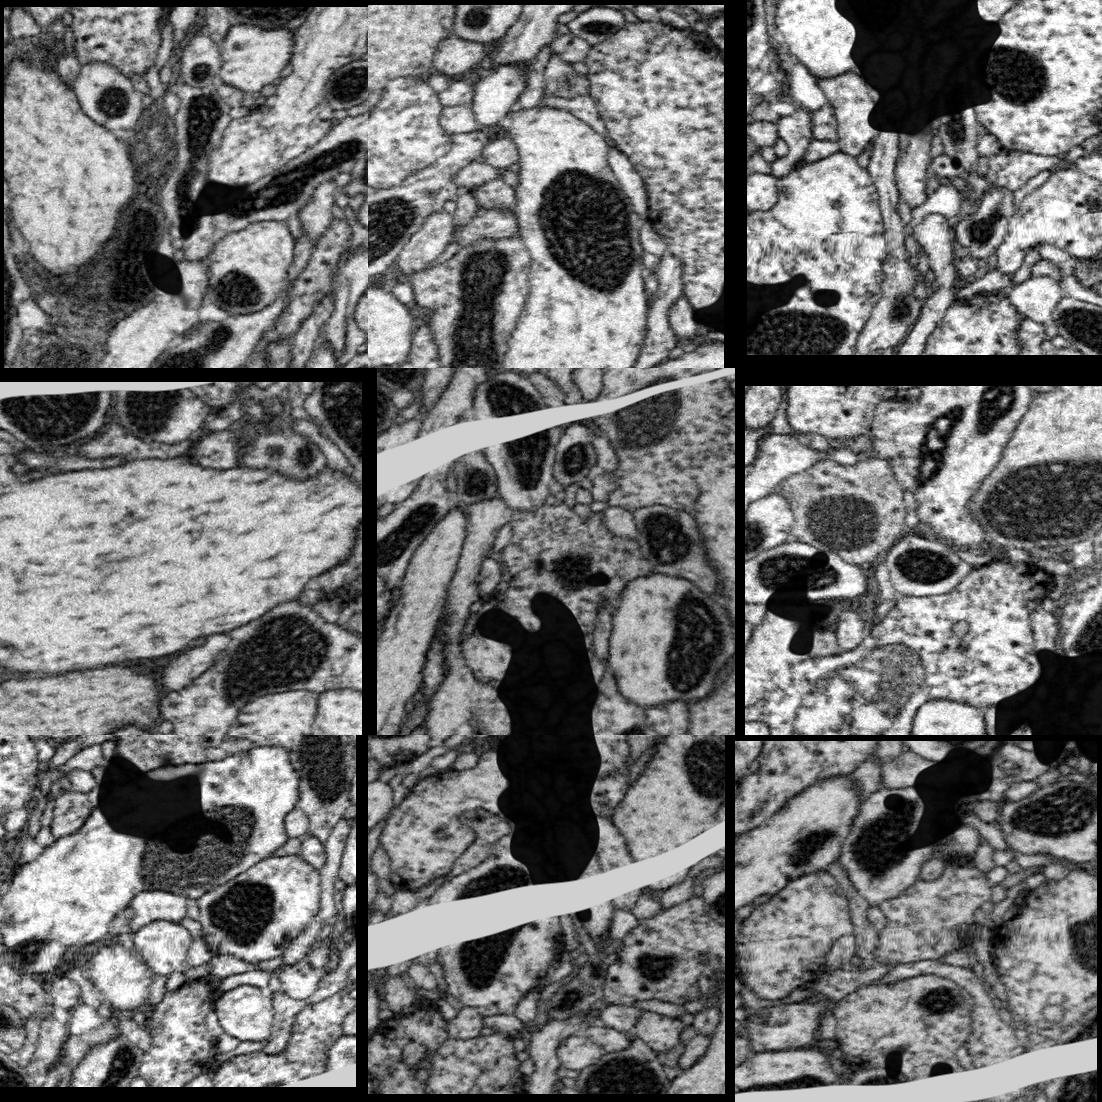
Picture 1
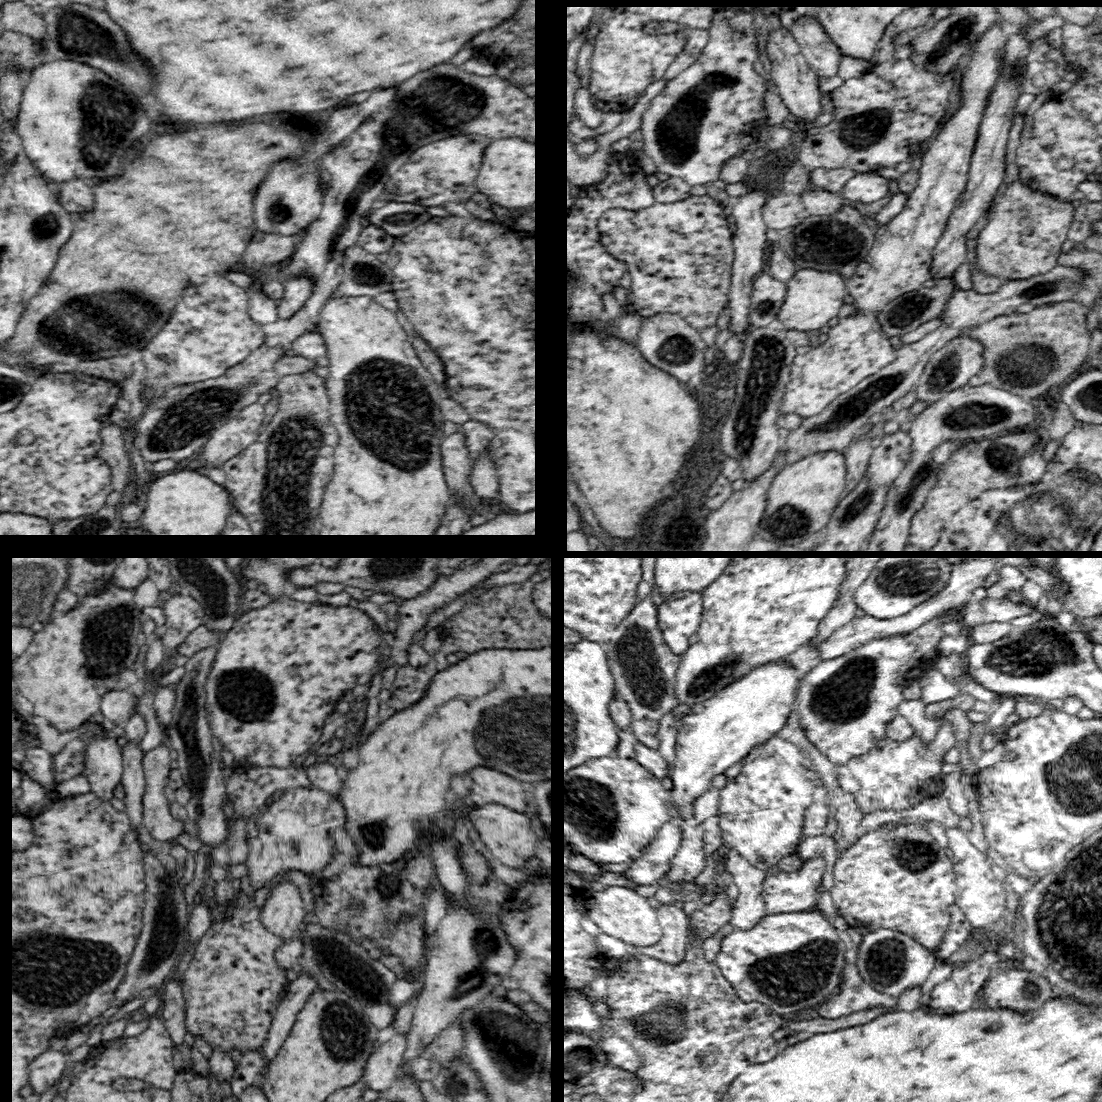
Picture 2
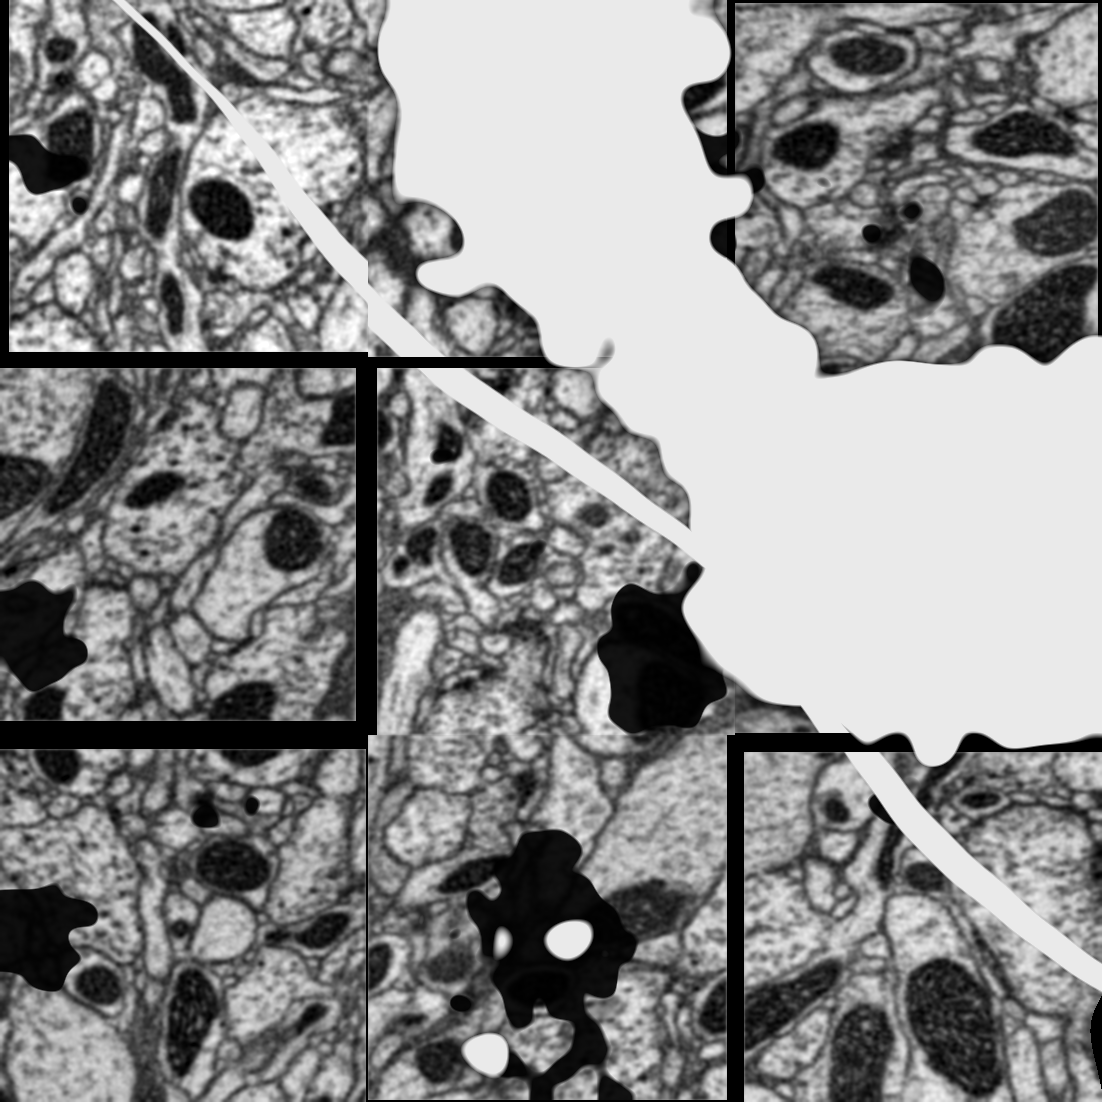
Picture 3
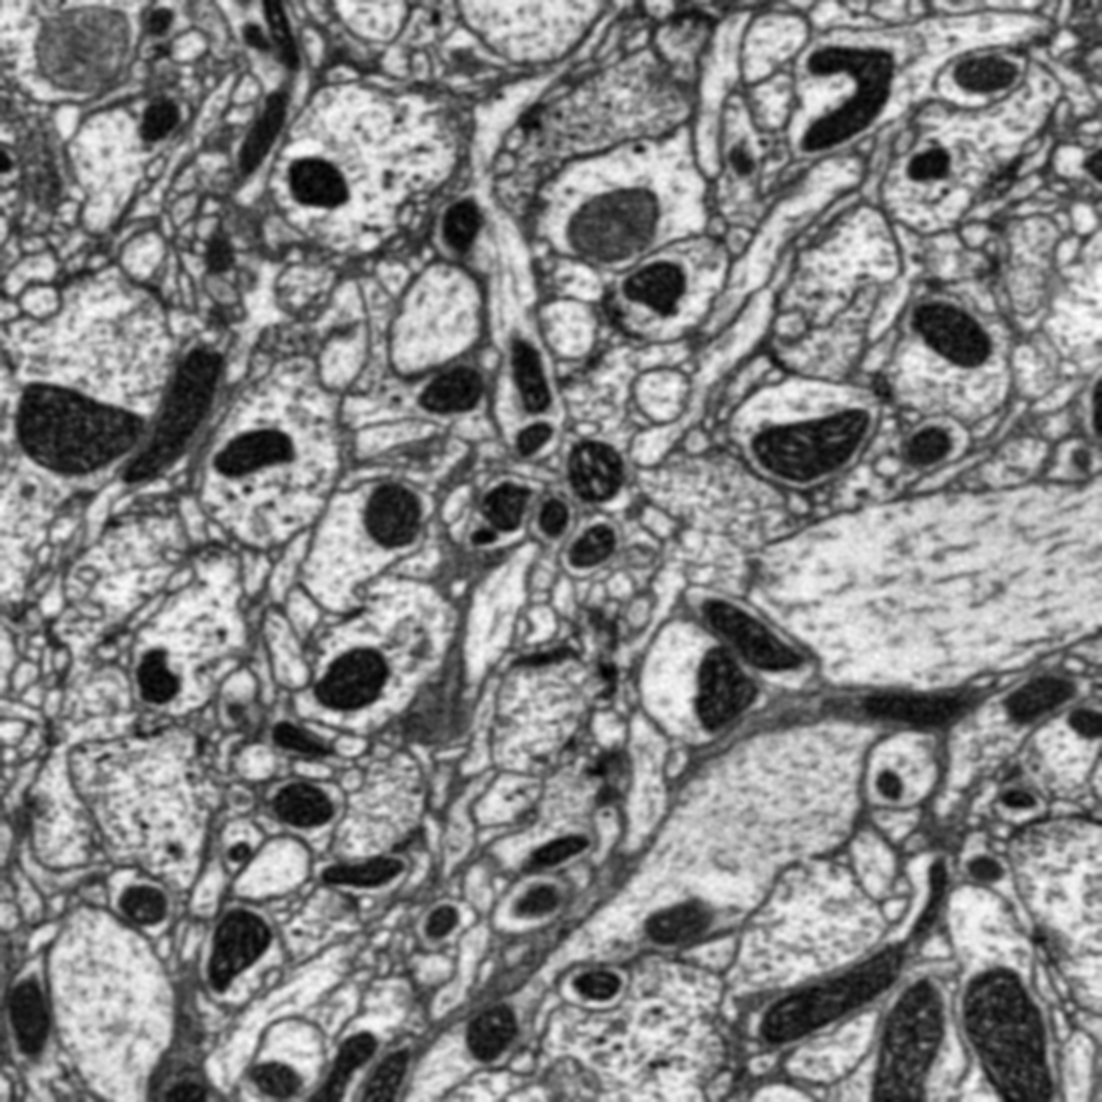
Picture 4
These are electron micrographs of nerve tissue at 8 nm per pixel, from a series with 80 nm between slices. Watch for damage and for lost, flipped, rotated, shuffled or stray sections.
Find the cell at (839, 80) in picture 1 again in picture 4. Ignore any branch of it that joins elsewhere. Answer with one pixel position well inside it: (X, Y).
(142, 257)

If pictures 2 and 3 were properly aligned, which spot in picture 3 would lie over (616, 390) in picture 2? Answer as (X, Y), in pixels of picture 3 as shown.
(49, 1025)

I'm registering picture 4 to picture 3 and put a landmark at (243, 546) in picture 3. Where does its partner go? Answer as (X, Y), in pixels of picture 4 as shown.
(344, 512)

